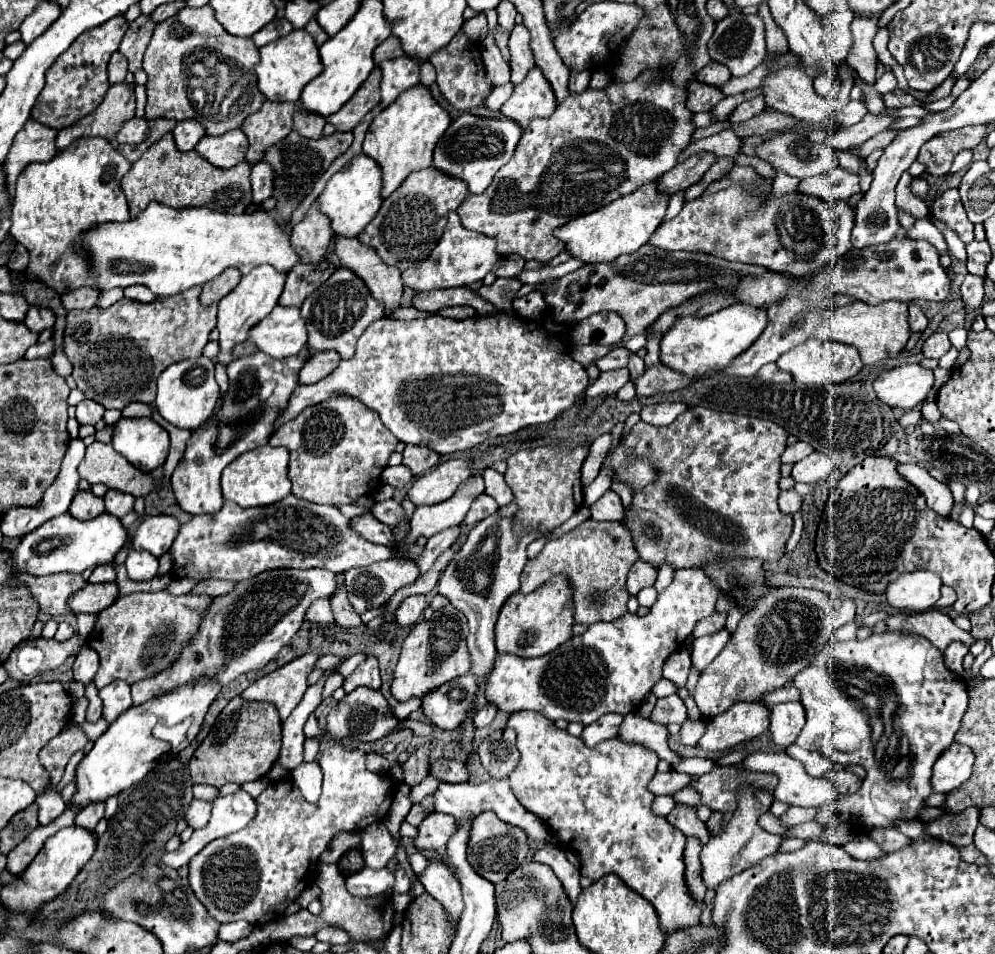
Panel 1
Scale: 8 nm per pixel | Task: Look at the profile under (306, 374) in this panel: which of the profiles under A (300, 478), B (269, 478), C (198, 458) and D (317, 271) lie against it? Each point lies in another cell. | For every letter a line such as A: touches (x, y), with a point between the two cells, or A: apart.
A: apart
B: apart
C: touches (302, 367)
D: apart

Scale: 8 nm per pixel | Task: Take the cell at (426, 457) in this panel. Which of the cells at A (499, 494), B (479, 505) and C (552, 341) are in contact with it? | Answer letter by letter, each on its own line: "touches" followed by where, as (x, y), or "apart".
A: apart
B: apart
C: touches (425, 447)

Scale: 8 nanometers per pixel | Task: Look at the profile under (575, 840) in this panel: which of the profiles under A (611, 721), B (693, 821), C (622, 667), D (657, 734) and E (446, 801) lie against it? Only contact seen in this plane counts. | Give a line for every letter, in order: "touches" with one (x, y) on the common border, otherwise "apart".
A: touches (597, 744)
B: touches (675, 827)
C: touches (533, 711)
D: touches (642, 744)
E: touches (525, 807)

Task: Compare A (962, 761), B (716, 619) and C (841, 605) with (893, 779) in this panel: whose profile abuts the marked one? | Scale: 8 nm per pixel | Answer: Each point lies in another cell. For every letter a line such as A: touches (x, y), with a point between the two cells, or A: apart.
A: touches (935, 762)
B: apart
C: touches (813, 659)

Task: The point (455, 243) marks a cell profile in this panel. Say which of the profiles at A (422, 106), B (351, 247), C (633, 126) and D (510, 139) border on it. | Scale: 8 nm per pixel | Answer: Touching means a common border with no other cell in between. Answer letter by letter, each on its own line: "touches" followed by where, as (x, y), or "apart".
A: apart
B: touches (401, 277)
C: touches (479, 231)
D: apart

